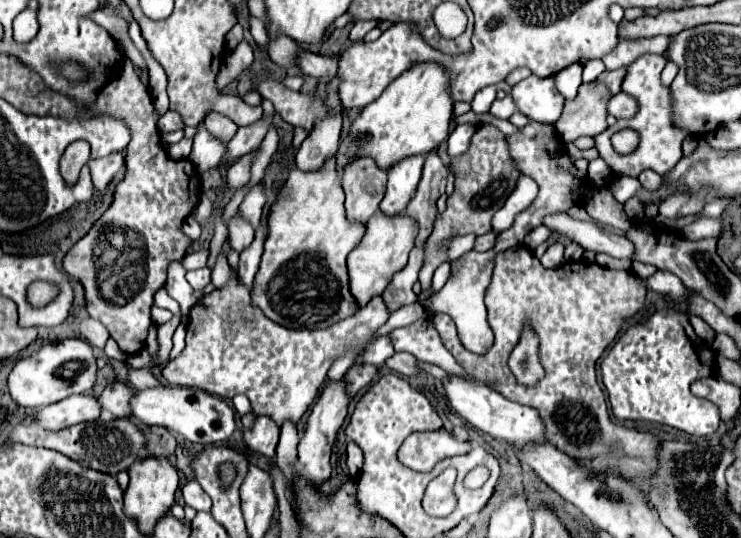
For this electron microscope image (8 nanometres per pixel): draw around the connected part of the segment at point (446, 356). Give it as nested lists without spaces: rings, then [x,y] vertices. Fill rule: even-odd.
[[[426,312],[418,322],[392,330],[390,336],[392,336],[394,348],[396,350],[406,350],[406,352],[414,354],[418,360],[432,362],[432,364],[444,368],[448,374],[470,378],[456,364],[452,354],[444,348],[444,344],[440,340],[440,334],[436,332],[436,328],[432,324],[432,316],[434,316],[434,312]]]

